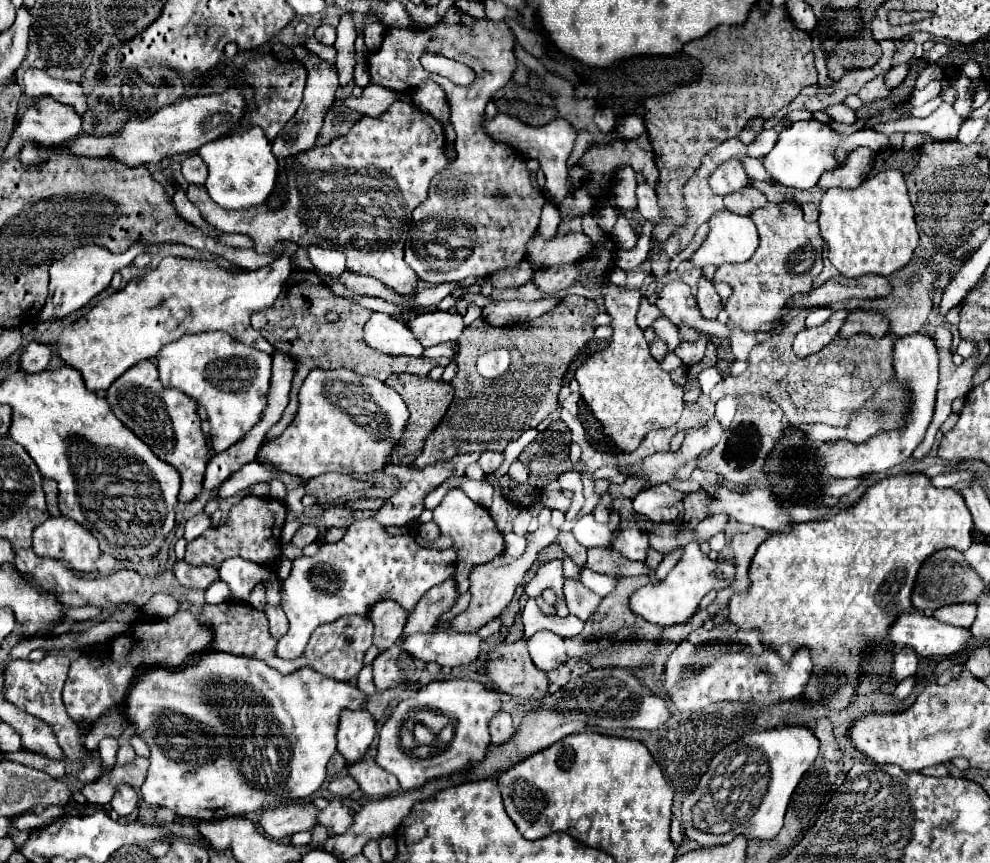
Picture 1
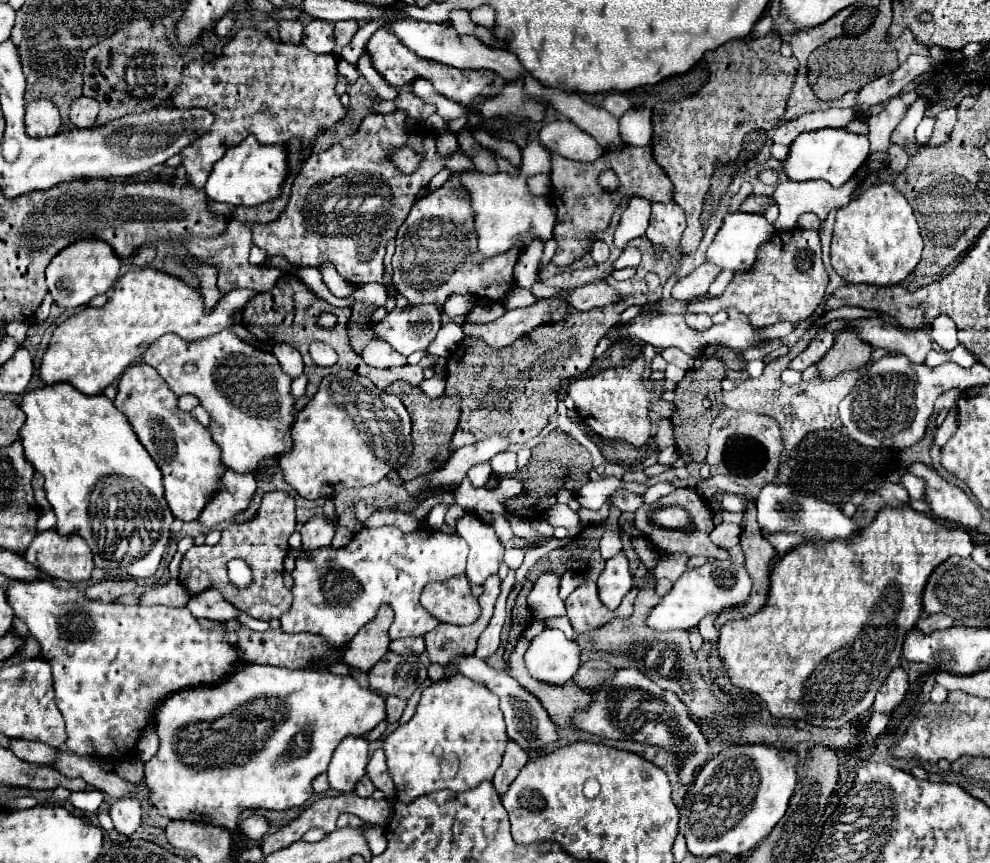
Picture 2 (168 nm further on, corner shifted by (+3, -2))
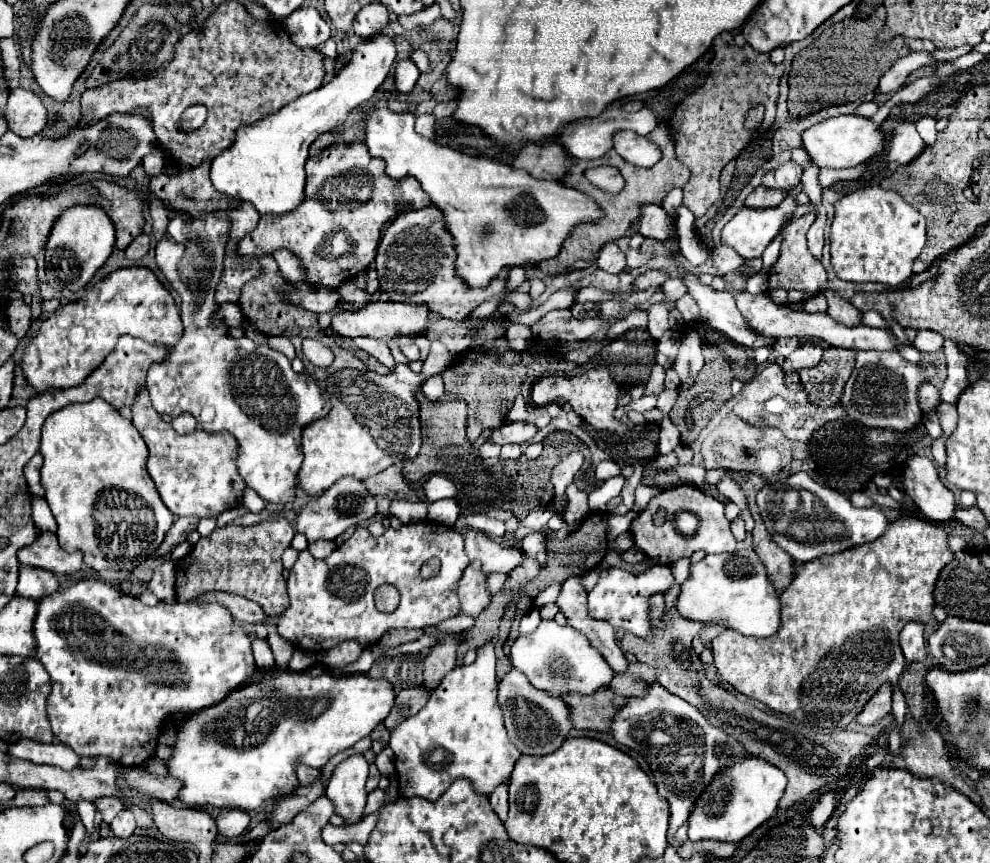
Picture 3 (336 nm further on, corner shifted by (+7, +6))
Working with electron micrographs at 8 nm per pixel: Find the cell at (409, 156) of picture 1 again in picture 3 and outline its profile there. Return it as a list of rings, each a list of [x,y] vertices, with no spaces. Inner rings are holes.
[[[359,141],[336,143],[321,149],[317,155],[307,159],[305,171],[307,171],[307,183],[305,183],[303,203],[285,215],[261,215],[255,231],[251,231],[245,239],[241,239],[239,253],[259,257],[259,255],[269,255],[275,249],[285,247],[303,259],[305,269],[307,269],[307,281],[313,285],[337,289],[343,281],[349,281],[357,277],[359,273],[363,273],[375,261],[383,225],[389,223],[397,215],[399,207],[403,209],[405,203],[413,203],[415,209],[421,209],[431,203],[429,195],[425,195],[417,179],[413,177],[391,179],[383,171],[383,161],[369,157],[367,145]]]

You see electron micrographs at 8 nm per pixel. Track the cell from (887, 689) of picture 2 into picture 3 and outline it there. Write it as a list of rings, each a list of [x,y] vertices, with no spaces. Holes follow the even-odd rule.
[[[885,683],[879,687],[879,691],[869,699],[865,709],[857,715],[857,723],[861,725],[875,725],[891,711],[891,697],[893,697],[893,685]]]

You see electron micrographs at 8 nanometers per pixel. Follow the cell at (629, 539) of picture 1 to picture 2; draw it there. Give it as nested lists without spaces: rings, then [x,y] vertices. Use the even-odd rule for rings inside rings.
[[[623,551],[607,561],[603,573],[599,575],[597,587],[599,587],[601,603],[611,611],[617,609],[621,599],[631,591],[631,573]]]

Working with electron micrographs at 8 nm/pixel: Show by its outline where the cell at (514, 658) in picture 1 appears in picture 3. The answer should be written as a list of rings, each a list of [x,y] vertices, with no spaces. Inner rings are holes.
[[[607,687],[597,689],[593,695],[567,693],[561,695],[569,707],[569,721],[575,729],[609,731],[609,719],[617,713],[617,707],[625,703],[625,697],[615,695]]]

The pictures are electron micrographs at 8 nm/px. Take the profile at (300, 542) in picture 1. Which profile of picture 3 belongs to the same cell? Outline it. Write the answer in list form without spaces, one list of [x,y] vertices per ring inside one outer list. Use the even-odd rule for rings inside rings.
[[[339,479],[331,489],[327,489],[323,495],[311,499],[299,513],[297,519],[297,531],[307,537],[307,541],[317,539],[329,539],[335,541],[347,527],[361,525],[365,519],[373,517],[377,513],[377,503],[373,495],[365,489],[363,481],[359,479]]]

